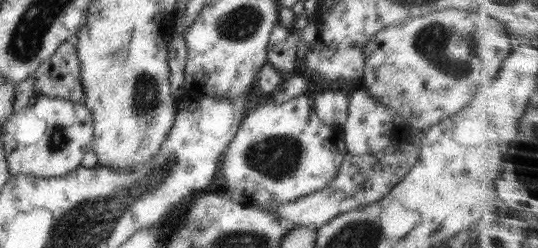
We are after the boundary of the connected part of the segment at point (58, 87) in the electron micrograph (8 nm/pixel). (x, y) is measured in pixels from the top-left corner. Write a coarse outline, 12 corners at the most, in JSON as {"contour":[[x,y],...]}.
{"contour":[[75,42],[32,75],[36,93],[82,102]]}

